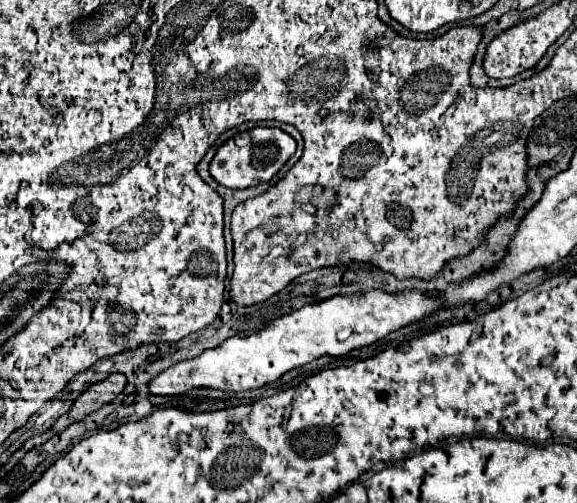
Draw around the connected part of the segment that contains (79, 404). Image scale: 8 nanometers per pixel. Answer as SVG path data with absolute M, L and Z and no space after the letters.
M119 373L119 375L115 375L115 377L109 377L109 379L105 379L105 381L93 383L87 391L83 391L83 393L73 401L73 405L71 405L71 409L69 409L69 413L67 413L67 419L65 419L65 415L59 417L59 419L55 421L55 425L53 425L47 433L49 433L49 435L55 435L55 433L59 433L59 431L63 431L67 425L75 423L75 419L83 419L83 417L91 415L93 411L101 409L103 405L111 403L111 401L125 389L125 385L127 385L127 377L125 377L123 373Z

